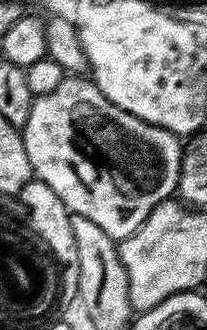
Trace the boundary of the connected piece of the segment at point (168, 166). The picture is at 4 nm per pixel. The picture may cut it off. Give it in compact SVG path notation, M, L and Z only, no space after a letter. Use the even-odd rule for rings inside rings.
M63 77L52 93L37 96L31 105L25 127L20 134L28 153L31 172L56 192L71 215L88 217L100 225L115 241L127 239L165 199L177 192L183 140L160 125L132 117L120 105L112 105L89 78Z

